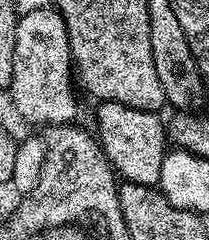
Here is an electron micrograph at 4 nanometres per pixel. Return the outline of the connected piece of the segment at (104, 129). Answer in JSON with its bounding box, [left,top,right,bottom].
[95,101,167,187]

